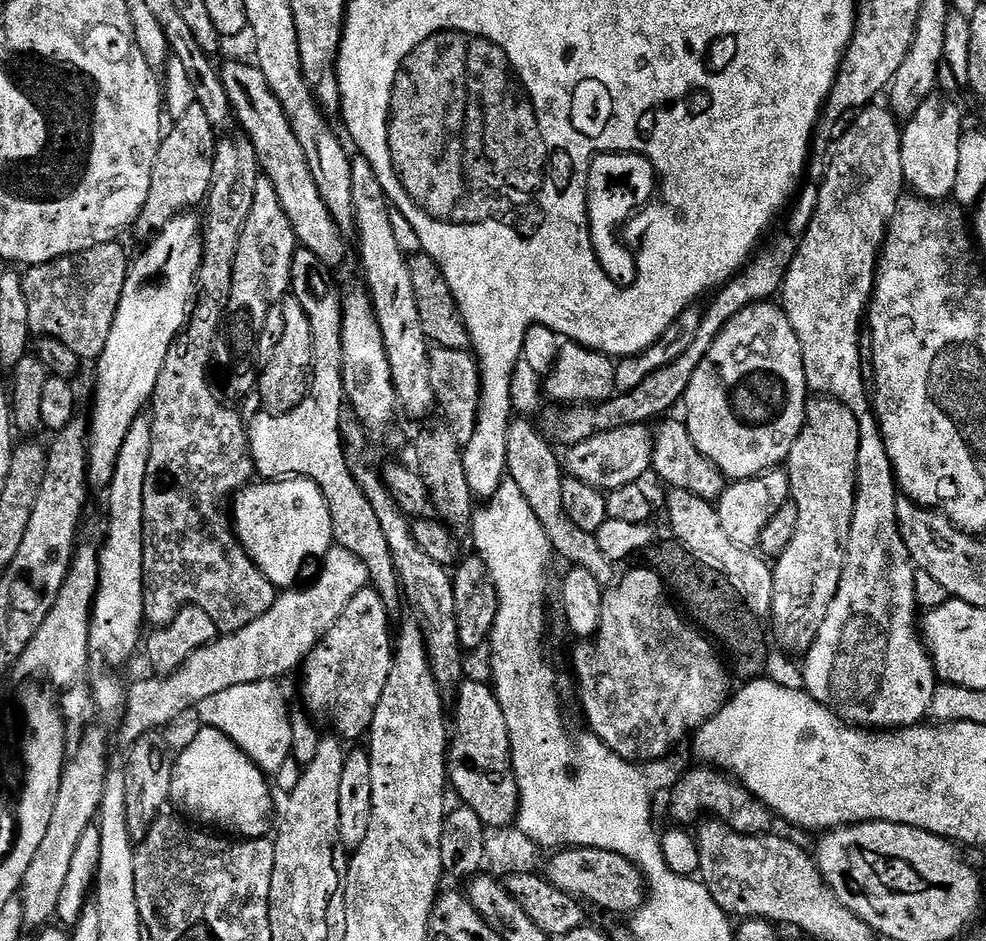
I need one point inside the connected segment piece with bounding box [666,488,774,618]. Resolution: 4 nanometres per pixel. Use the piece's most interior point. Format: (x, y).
(695, 522)

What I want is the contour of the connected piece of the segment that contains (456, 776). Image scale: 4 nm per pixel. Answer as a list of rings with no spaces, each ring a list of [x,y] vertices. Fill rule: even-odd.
[[[471,678],[465,679],[461,683],[458,691],[455,693],[456,696],[456,728],[454,724],[454,731],[450,736],[450,747],[448,750],[448,780],[450,781],[451,787],[456,787],[455,795],[462,801],[463,807],[469,808],[475,814],[478,814],[478,818],[481,819],[482,823],[485,824],[489,829],[498,828],[497,830],[504,830],[509,827],[517,819],[520,811],[520,791],[518,790],[518,782],[516,781],[516,772],[512,769],[512,743],[508,737],[508,727],[506,726],[506,718],[502,714],[502,706],[498,702],[495,691],[487,683],[483,684],[480,680],[471,680]]]

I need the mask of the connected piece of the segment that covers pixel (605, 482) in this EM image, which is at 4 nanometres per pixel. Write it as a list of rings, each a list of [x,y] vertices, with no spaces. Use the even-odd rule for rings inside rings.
[[[649,425],[616,427],[571,445],[564,454],[565,471],[582,483],[603,492],[611,492],[626,485],[637,483],[652,468],[655,435]]]

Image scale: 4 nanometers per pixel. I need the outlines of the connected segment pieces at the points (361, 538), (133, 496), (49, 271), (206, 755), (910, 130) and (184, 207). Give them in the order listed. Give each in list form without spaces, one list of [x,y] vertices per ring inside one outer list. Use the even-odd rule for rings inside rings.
[[[300,246],[297,247],[296,253],[294,254],[294,262],[292,263],[292,283],[290,285],[291,295],[296,296],[298,302],[301,303],[302,310],[305,311],[309,318],[310,332],[313,335],[313,362],[311,367],[311,377],[310,383],[308,385],[307,392],[302,398],[299,405],[296,408],[289,410],[289,412],[277,412],[275,414],[265,415],[266,418],[263,420],[262,417],[256,416],[247,425],[248,429],[248,445],[252,451],[252,467],[254,469],[255,475],[257,477],[263,478],[264,480],[282,480],[285,478],[291,478],[294,476],[304,476],[308,480],[313,480],[314,483],[322,490],[322,494],[326,498],[326,502],[330,506],[330,518],[332,519],[332,534],[335,543],[339,547],[346,549],[350,554],[354,554],[358,558],[362,558],[362,562],[366,566],[368,571],[368,579],[370,581],[371,587],[375,588],[376,593],[379,594],[382,599],[386,602],[389,613],[396,614],[396,611],[400,608],[400,600],[402,604],[402,589],[400,586],[400,573],[397,572],[394,562],[392,561],[392,555],[390,554],[390,546],[386,546],[386,534],[382,534],[382,526],[378,523],[378,514],[374,514],[374,506],[370,506],[370,502],[366,498],[366,494],[362,494],[362,490],[358,486],[358,482],[352,477],[352,472],[348,469],[348,458],[346,455],[346,445],[342,435],[342,423],[340,424],[340,415],[343,414],[344,408],[346,412],[346,397],[344,394],[344,371],[342,370],[342,314],[344,313],[344,301],[342,299],[342,291],[336,284],[332,284],[333,273],[330,271],[329,267],[324,264],[324,261],[320,259],[318,254],[314,254],[309,248]]]
[[[141,414],[134,422],[134,426],[130,426],[130,434],[126,434],[126,442],[122,442],[122,450],[118,450],[118,462],[114,466],[114,474],[112,481],[109,482],[106,489],[108,495],[108,533],[104,536],[104,545],[99,545],[100,553],[100,577],[96,586],[96,598],[92,602],[92,625],[88,628],[88,647],[93,653],[96,652],[100,656],[105,656],[112,664],[124,664],[136,652],[136,647],[141,647],[142,632],[140,636],[140,627],[145,627],[144,618],[144,507],[142,506],[142,494],[146,490],[146,469],[150,462],[150,446],[152,445],[152,421],[147,415]]]
[[[120,242],[99,244],[73,256],[31,265],[23,278],[33,333],[37,337],[49,336],[64,342],[81,361],[99,361],[118,314],[118,302],[122,298],[122,286],[126,286],[129,267],[130,255]]]
[[[201,727],[200,733],[175,757],[172,765],[171,803],[177,804],[185,817],[201,820],[201,825],[217,824],[225,833],[236,838],[264,838],[272,824],[272,792],[268,789],[269,777],[245,754],[240,747],[213,728]]]
[[[933,94],[922,101],[917,112],[906,120],[900,133],[905,185],[913,188],[917,197],[933,202],[947,201],[956,191],[960,137],[966,131],[963,110],[954,101],[940,95]]]
[[[198,103],[192,105],[186,114],[174,120],[172,129],[163,133],[158,154],[154,158],[154,170],[150,178],[150,194],[146,194],[146,202],[138,214],[134,225],[134,233],[143,242],[164,229],[166,222],[175,216],[183,216],[197,204],[203,205],[208,198],[212,167],[216,157],[218,143],[217,129],[212,127],[210,118],[206,118],[206,110]]]

